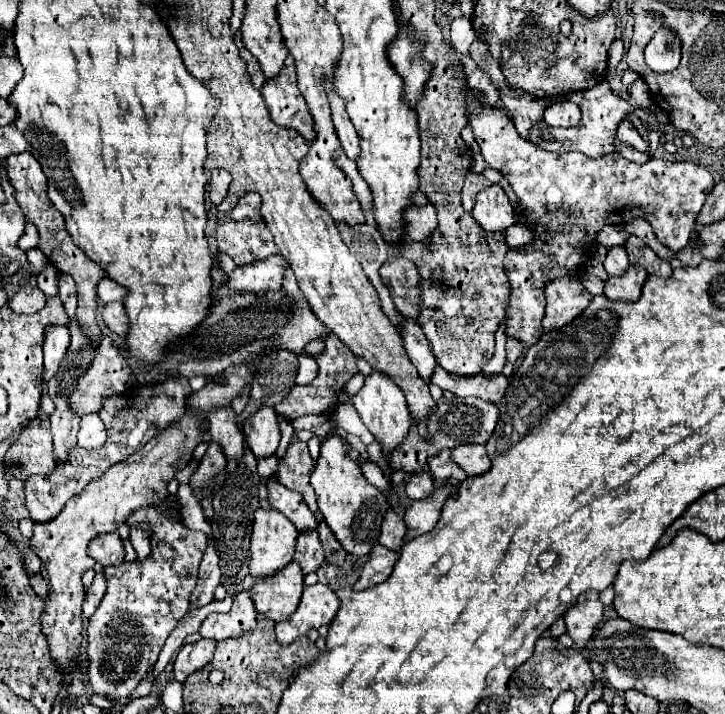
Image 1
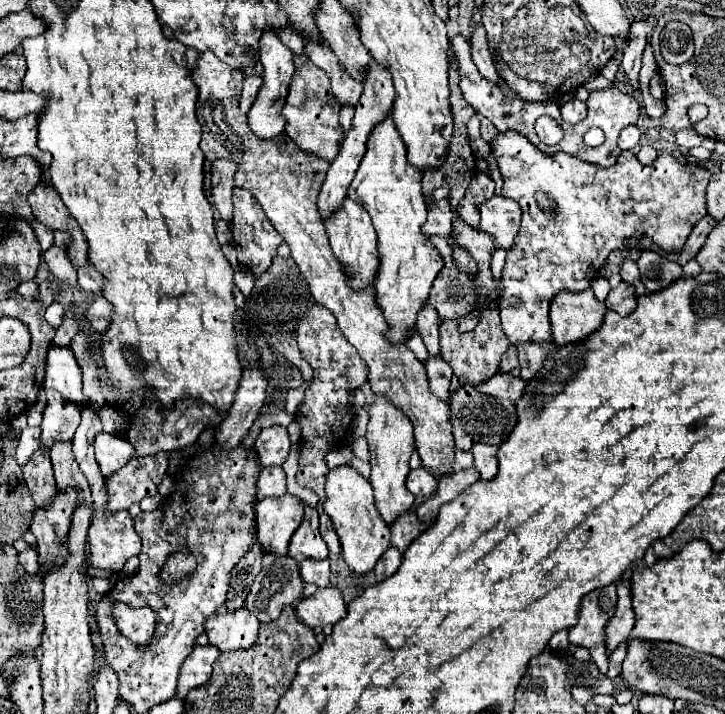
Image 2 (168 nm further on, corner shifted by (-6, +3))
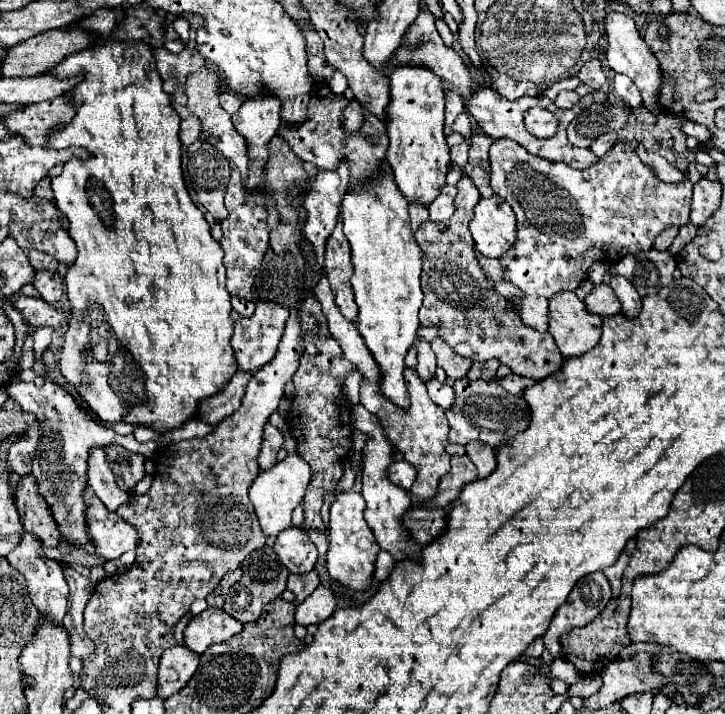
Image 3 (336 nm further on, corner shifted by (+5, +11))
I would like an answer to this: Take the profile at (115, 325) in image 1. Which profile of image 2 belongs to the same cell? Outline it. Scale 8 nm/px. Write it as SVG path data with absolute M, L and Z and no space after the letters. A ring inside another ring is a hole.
M95 296L91 306L87 308L87 312L83 314L89 328L95 330L95 332L105 332L107 330L109 316L111 316L111 304L107 304L107 300L103 300L101 296Z

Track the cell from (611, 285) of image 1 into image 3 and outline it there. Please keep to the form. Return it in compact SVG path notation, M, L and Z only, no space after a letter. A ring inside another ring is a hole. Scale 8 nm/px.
M596 284L592 292L584 298L584 304L590 312L598 316L612 316L620 312L620 302L616 300L616 294L608 284Z

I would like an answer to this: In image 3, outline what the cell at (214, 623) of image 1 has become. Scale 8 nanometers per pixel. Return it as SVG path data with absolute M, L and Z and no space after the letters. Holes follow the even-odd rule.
M208 608L202 614L192 616L184 630L184 642L190 650L202 654L208 646L226 642L240 632L242 624L234 616L228 616L222 608Z

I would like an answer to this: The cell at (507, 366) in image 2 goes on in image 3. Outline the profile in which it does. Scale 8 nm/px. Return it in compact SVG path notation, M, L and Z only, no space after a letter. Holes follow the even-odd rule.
M486 360L486 362L476 362L474 368L468 372L470 380L492 380L496 376L500 362L498 360Z

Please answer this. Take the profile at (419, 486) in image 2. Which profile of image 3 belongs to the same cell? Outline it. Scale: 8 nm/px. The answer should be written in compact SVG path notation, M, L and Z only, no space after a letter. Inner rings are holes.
M400 460L400 462L394 462L390 468L388 468L388 478L390 482L394 482L396 486L408 490L412 488L414 480L416 480L416 470L412 468L412 464L408 464L406 460Z

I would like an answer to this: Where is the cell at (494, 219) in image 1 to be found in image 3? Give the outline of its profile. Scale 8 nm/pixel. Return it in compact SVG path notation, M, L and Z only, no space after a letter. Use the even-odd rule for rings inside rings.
M496 194L492 198L480 198L470 220L470 232L476 250L500 258L516 240L516 220L510 204Z

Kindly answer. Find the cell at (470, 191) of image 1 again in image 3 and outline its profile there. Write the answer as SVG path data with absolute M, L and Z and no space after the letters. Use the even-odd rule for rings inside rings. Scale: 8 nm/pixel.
M466 174L456 188L456 212L452 218L444 224L426 222L416 230L416 240L426 254L422 268L424 304L420 308L420 326L440 326L440 338L444 338L460 356L474 362L498 358L502 364L510 366L514 374L542 380L544 376L554 374L564 358L552 336L524 326L508 304L508 298L492 290L494 282L478 266L474 240L468 230L472 208L480 200L480 192Z

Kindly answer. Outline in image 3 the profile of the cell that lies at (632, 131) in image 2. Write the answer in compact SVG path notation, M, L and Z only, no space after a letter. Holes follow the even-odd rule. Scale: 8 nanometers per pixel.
M606 132L606 134L600 136L590 148L592 148L592 152L594 152L596 156L604 156L604 154L614 146L614 142L616 142L616 132Z

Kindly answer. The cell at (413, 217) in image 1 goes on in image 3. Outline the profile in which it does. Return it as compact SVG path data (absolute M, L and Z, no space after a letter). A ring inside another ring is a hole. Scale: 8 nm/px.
M444 186L438 198L428 206L430 208L430 220L440 222L448 220L454 212L454 196L456 196L456 186Z

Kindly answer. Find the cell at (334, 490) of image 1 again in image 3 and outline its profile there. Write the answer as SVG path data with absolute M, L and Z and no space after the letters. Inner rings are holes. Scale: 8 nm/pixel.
M344 490L336 492L334 502L330 504L330 524L328 524L328 538L330 538L330 548L326 554L326 566L328 574L338 580L344 586L350 586L354 590L366 590L372 580L374 572L374 560L376 554L380 552L380 546L376 544L376 538L372 530L368 528L364 520L364 498L362 494L354 490Z

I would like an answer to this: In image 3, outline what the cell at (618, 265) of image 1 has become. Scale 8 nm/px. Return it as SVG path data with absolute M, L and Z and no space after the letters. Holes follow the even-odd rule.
M614 274L610 278L610 286L612 290L616 292L620 304L622 304L622 312L628 316L628 318L636 318L636 314L640 312L642 308L642 302L640 302L640 294L636 292L636 288L624 278L624 276L618 276Z

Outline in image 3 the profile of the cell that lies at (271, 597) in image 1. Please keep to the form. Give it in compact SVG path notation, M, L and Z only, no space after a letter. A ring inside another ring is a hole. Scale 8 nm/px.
M256 550L252 554L248 554L248 558L244 558L244 562L240 564L244 568L242 578L230 588L230 592L226 594L224 600L224 610L234 616L240 622L254 622L260 618L264 606L268 602L272 602L276 596L280 596L286 590L286 578L288 578L288 568L284 568L284 564L278 560L276 552L272 550Z

